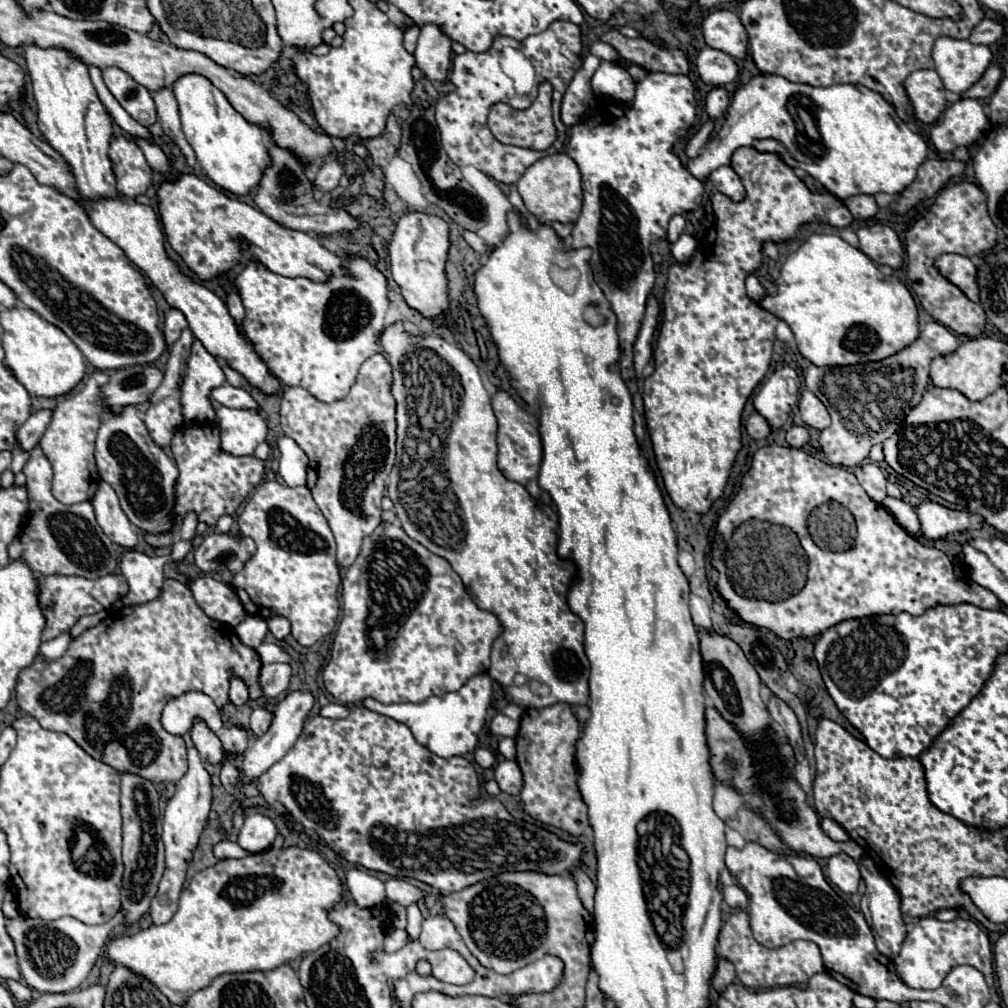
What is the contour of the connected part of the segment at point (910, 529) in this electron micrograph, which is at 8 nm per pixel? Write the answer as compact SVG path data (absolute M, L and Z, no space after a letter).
M887 496L881 506L897 520L897 524L911 536L915 538L921 538L923 532L921 532L921 522L919 522L919 516L917 516L917 510L913 504L901 500L901 498L891 498Z

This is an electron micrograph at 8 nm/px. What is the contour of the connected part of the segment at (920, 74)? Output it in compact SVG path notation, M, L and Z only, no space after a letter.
M917 70L903 82L907 98L913 106L913 116L923 124L933 124L947 108L945 88L935 70Z

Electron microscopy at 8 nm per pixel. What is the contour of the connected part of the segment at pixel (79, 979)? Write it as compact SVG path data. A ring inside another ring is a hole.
M119 912L111 922L105 922L101 926L87 926L71 916L47 922L41 918L29 918L19 914L17 918L9 920L7 934L15 942L21 978L27 982L29 988L35 988L39 992L75 990L87 980L89 972L93 970L99 954L103 952L103 946L109 940L113 922L117 926L121 920L123 920L123 912Z

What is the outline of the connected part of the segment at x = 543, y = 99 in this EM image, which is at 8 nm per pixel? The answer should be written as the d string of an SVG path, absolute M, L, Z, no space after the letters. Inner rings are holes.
M541 82L537 98L525 110L517 110L517 108L503 104L503 102L495 104L489 112L489 128L491 128L493 136L501 144L531 148L531 150L547 150L555 142L553 138L557 134L557 130L553 126L553 116L551 116L551 92L553 92L553 86L549 82Z

